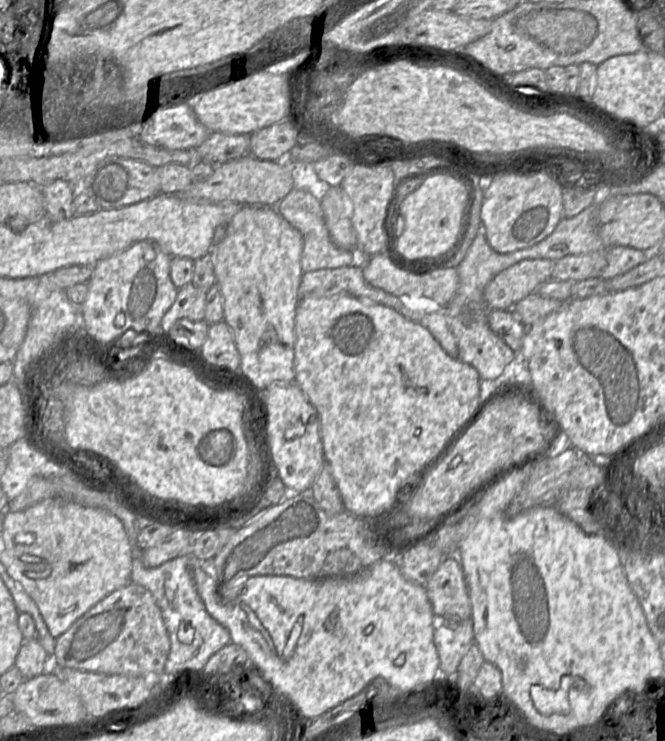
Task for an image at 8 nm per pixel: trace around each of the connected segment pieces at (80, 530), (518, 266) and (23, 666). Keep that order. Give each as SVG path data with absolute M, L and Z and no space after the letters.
M49 498L38 502L25 510L18 512L7 512L2 528L4 550L1 554L1 562L8 575L21 585L23 590L31 597L37 605L39 612L45 621L47 628L53 638L58 638L91 607L105 598L113 591L120 589L131 582L131 571L133 561L133 548L122 522L106 510L78 505L60 498Z
M548 259L522 260L498 273L485 287L490 309L511 309L550 280L554 262Z
M37 638L23 643L15 661L15 666L24 679L31 679L45 673L51 664L52 658Z

